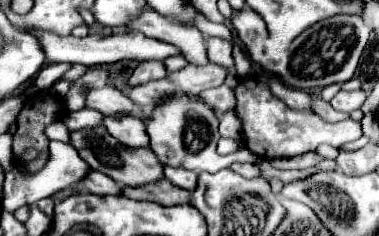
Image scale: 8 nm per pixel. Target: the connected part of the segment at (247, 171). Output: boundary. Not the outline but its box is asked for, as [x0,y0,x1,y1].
[231,162,263,178]

